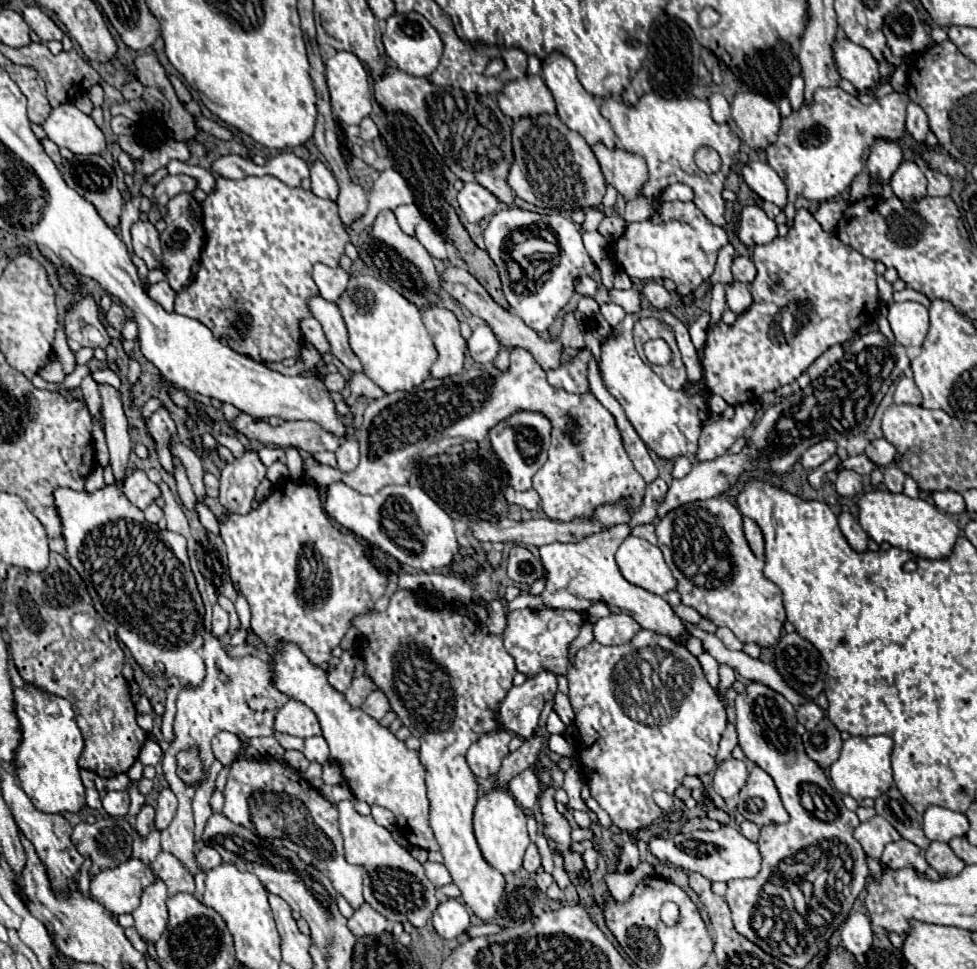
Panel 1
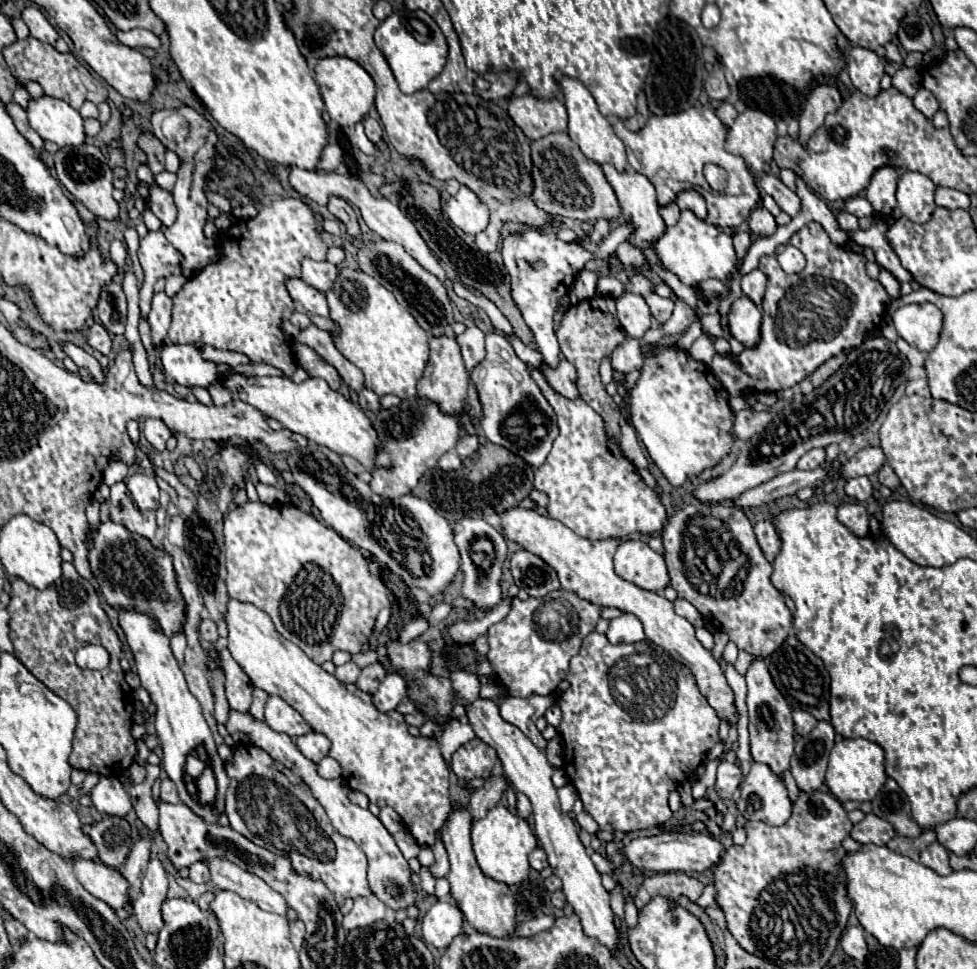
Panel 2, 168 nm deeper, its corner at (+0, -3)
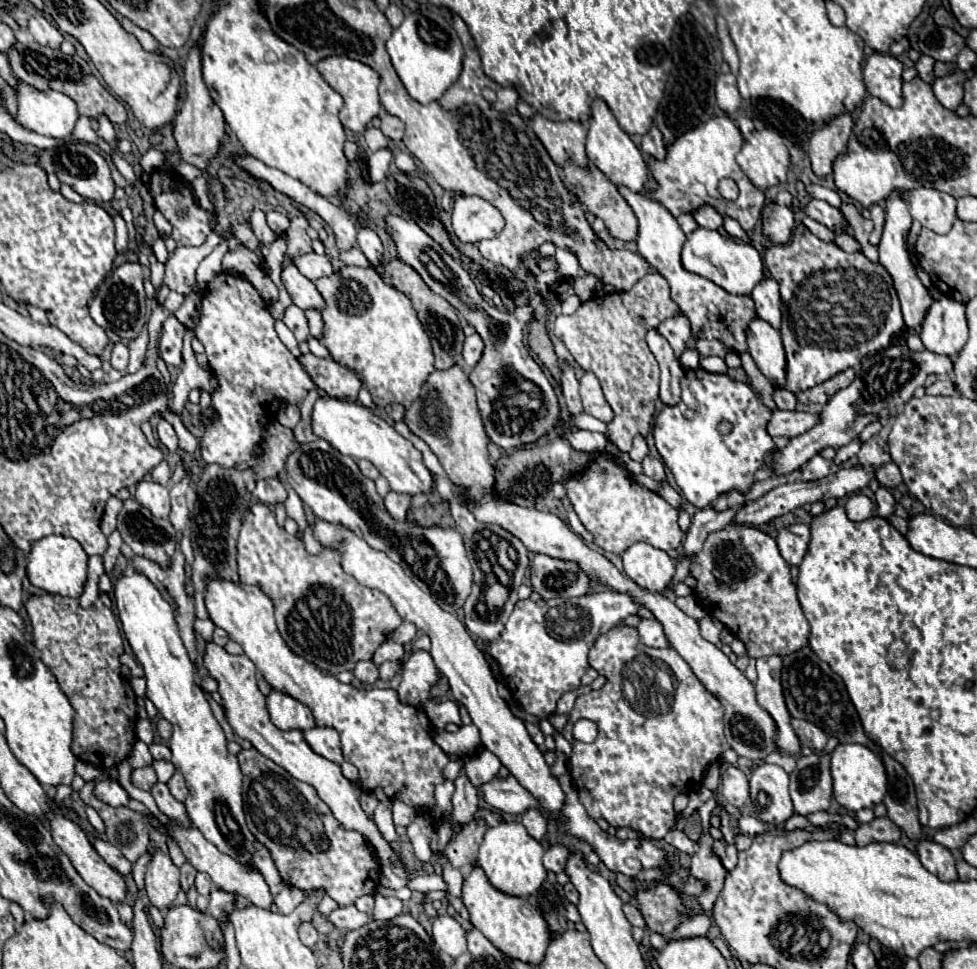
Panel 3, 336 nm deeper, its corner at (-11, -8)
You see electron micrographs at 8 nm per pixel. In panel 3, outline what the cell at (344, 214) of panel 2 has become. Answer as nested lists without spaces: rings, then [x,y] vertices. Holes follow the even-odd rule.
[[[361,228],[357,234],[357,244],[361,252],[367,256],[371,266],[379,266],[383,262],[383,244],[379,236],[371,228]]]

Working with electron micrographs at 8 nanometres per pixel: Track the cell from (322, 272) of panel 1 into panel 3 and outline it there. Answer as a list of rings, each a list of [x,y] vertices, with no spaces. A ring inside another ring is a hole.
[[[309,252],[309,254],[303,254],[303,256],[297,256],[293,260],[293,264],[299,268],[299,272],[309,278],[309,280],[317,280],[317,278],[323,278],[323,276],[331,276],[333,274],[333,266],[329,262],[327,256],[319,256],[315,252]]]

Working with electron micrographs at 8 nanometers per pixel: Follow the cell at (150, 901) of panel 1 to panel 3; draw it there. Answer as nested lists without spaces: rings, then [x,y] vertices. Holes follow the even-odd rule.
[[[155,848],[145,872],[145,890],[151,904],[159,910],[167,910],[175,900],[179,888],[179,868],[171,862],[167,852]]]

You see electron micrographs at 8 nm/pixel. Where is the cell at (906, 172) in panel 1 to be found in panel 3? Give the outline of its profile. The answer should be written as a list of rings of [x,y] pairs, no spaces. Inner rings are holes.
[[[917,188],[909,196],[911,216],[937,234],[947,234],[957,220],[957,200],[935,188]]]

